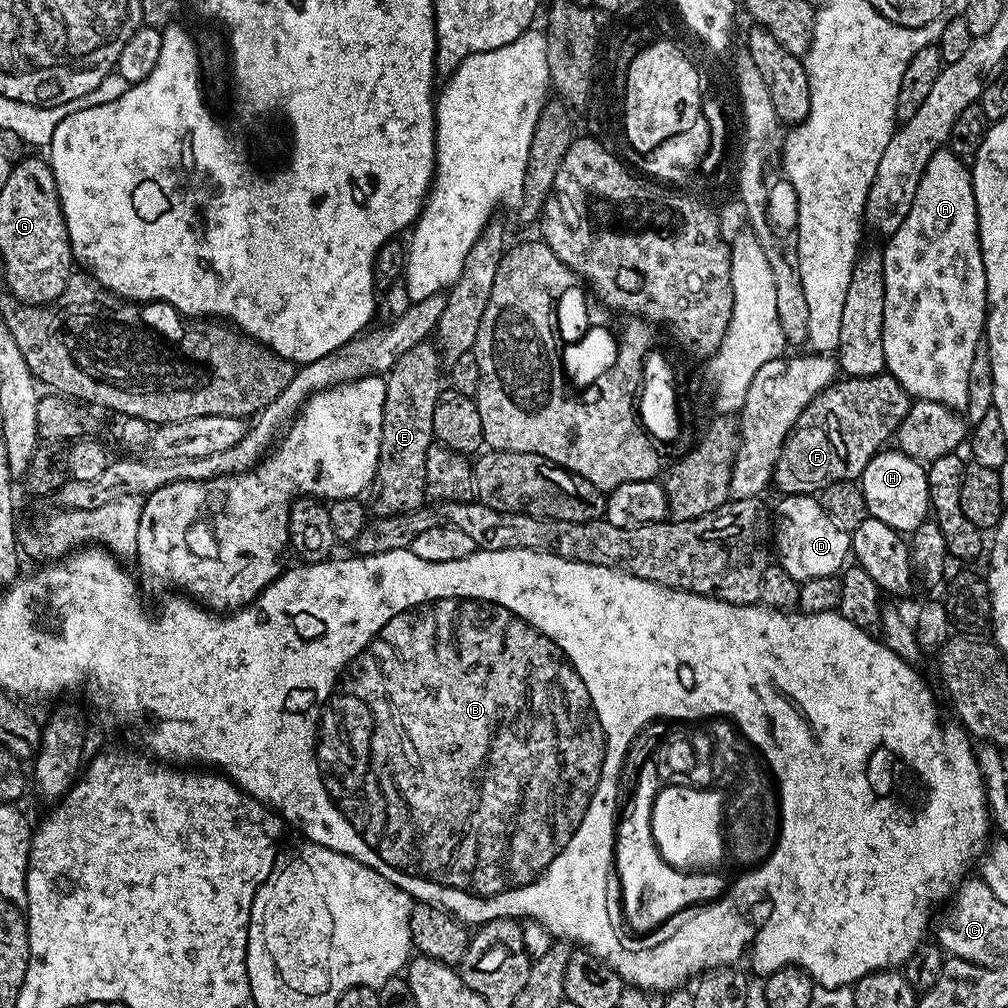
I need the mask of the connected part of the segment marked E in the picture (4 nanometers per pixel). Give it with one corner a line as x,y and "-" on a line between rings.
432,342
406,350
386,374
386,398
382,410
382,438
378,466
370,489
373,517
397,516
426,503
426,454
434,442
434,406
442,391
440,353

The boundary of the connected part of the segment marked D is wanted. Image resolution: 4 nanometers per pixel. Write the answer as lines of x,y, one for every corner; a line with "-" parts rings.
792,495
780,498
772,514
774,550
777,561
798,582
810,578
837,575
851,555
851,533
838,527
825,510
823,503
813,495

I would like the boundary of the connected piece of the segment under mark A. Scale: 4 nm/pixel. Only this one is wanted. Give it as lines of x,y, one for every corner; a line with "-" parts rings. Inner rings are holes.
941,150
926,162
926,170
922,174
922,182
918,182
918,194
914,194
914,202
910,206
910,214
906,214
906,222
898,226
898,230
887,237
883,245
884,285
886,286
886,306
882,318
882,351
886,354
885,369
907,390
909,396
918,400
942,402
942,406
953,410
964,410
968,407
968,391
970,390
970,366
974,363
974,354
982,347
986,336
988,319
988,287
986,286
986,270
982,262
980,249
980,231
978,230
978,214
976,199
972,189
972,173
969,165
950,150

